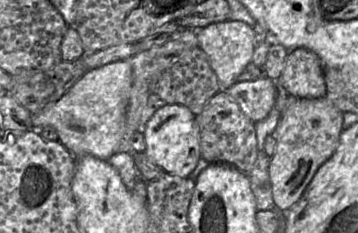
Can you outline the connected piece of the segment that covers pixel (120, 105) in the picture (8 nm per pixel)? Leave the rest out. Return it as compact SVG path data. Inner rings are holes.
M128 59L88 70L54 105L32 114L33 131L52 126L59 136L58 141L76 159L92 155L107 160L119 153L119 143L125 132L127 97L131 84L132 66Z

